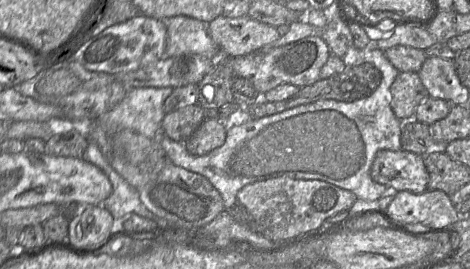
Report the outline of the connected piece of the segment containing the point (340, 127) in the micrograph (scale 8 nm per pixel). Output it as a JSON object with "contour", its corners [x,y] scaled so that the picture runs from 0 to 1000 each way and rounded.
{"contour":[[[745,178],[728,216],[736,249],[787,238],[813,279],[800,338],[783,364],[740,383],[717,372],[677,372],[606,413],[536,442],[513,465],[487,468],[477,535],[432,580],[413,580],[400,565],[394,532],[372,528],[351,502],[345,454],[351,431],[347,383],[366,346],[366,323],[294,323],[272,331],[266,364],[238,409],[202,446],[240,454],[257,472],[298,494],[336,532],[368,610],[434,654],[470,721],[481,781],[504,755],[502,725],[521,688],[574,662],[611,654],[630,669],[681,669],[749,714],[760,740],[800,751],[826,725],[826,699],[798,677],[789,658],[789,617],[800,572],[811,558],[851,561],[857,454],[840,435],[830,390],[830,323],[849,264],[821,216],[817,190],[804,178]]]}

